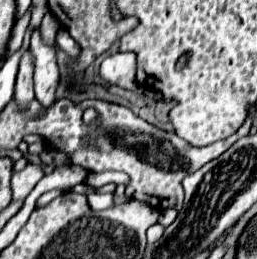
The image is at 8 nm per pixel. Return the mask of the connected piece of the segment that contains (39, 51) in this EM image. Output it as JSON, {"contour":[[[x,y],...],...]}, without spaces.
{"contour":[[[33,31],[29,53],[33,55],[33,63],[35,63],[35,73],[33,73],[35,97],[43,105],[49,105],[55,101],[55,91],[61,81],[55,47],[45,45],[39,37],[39,31]]]}

